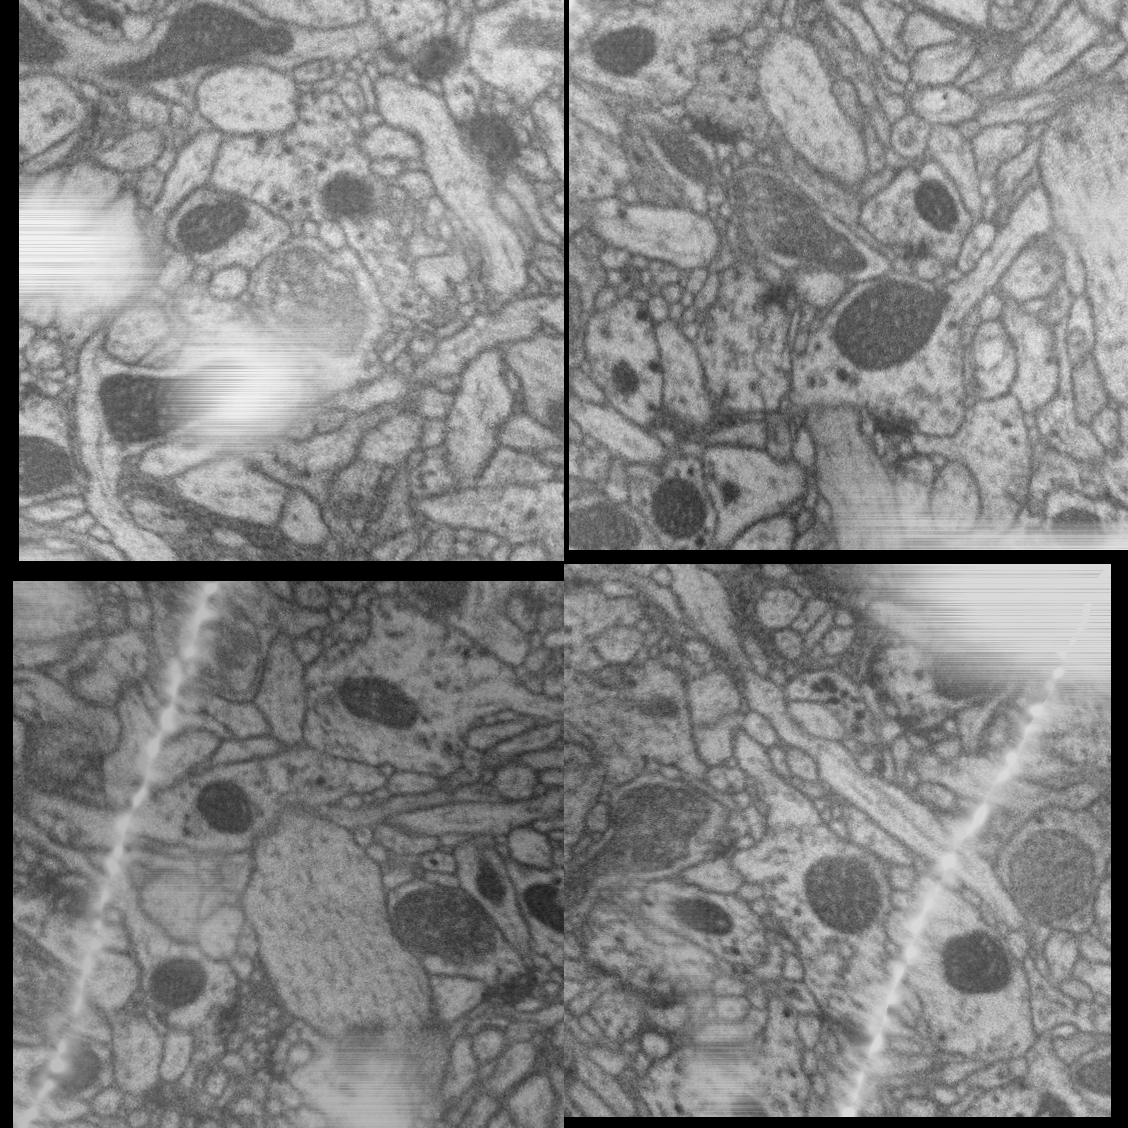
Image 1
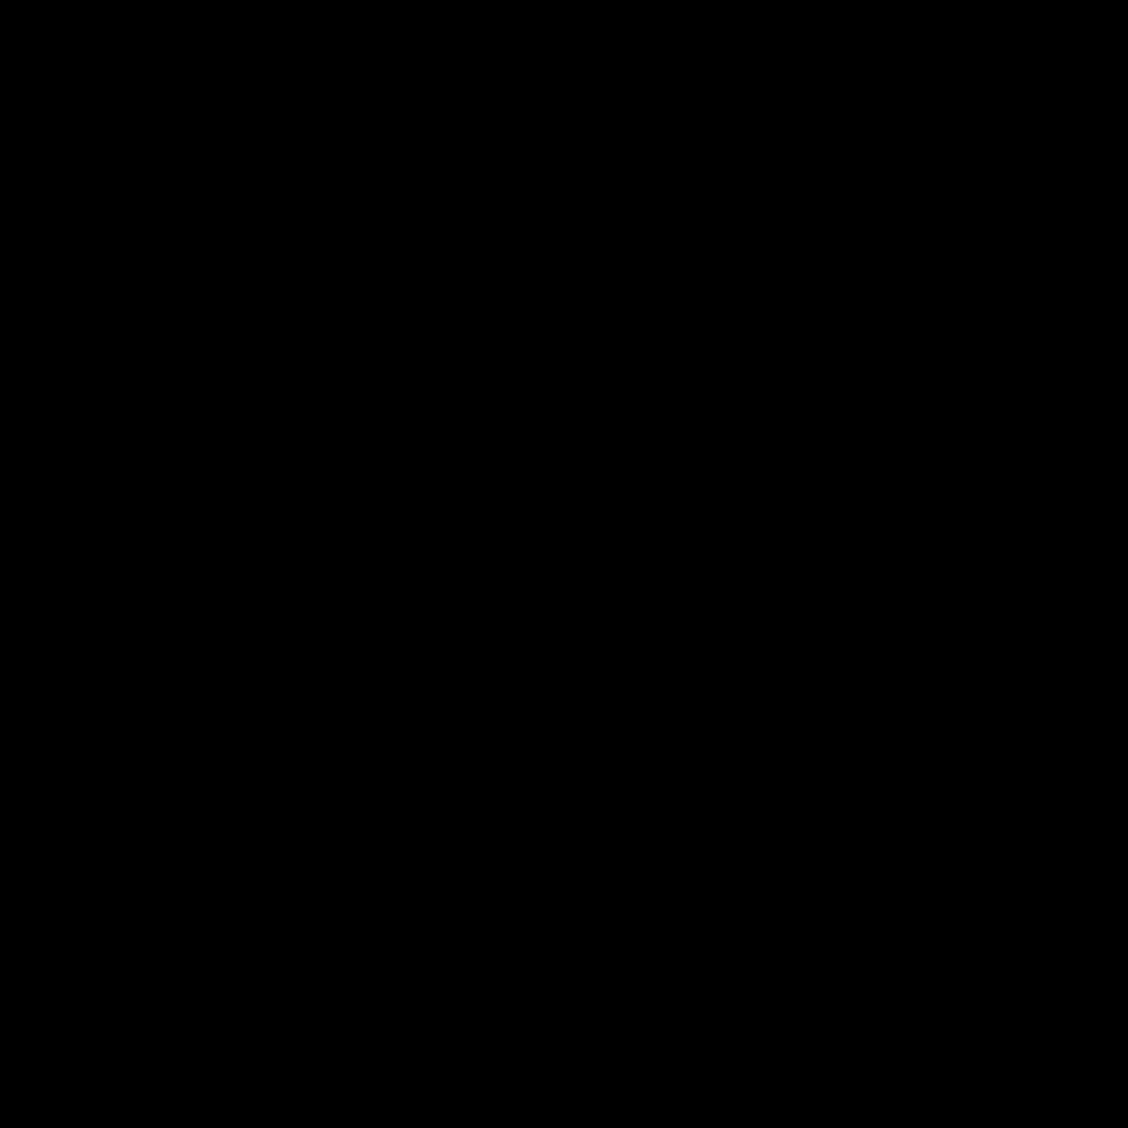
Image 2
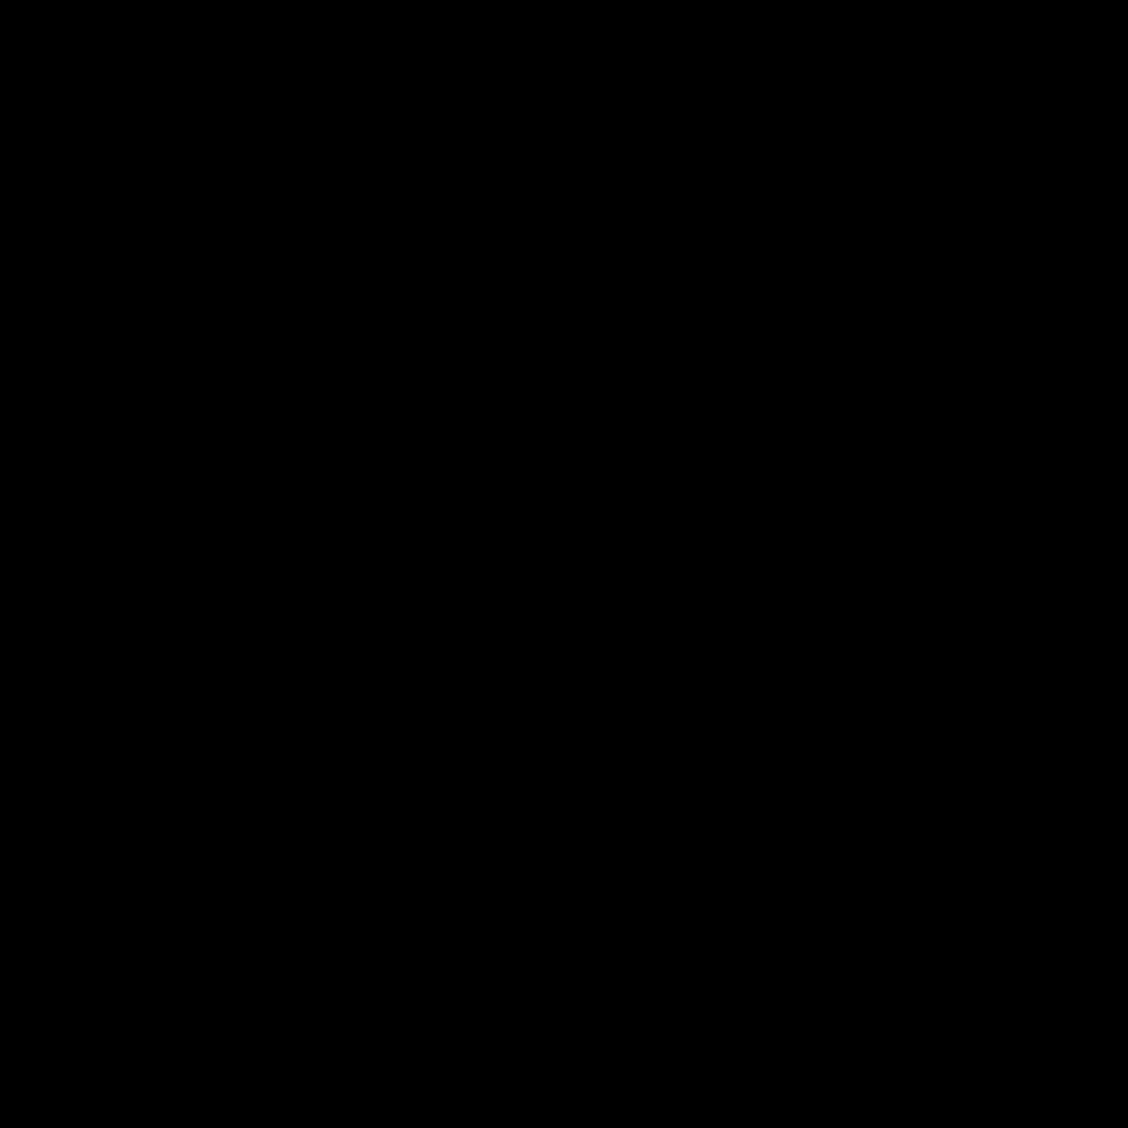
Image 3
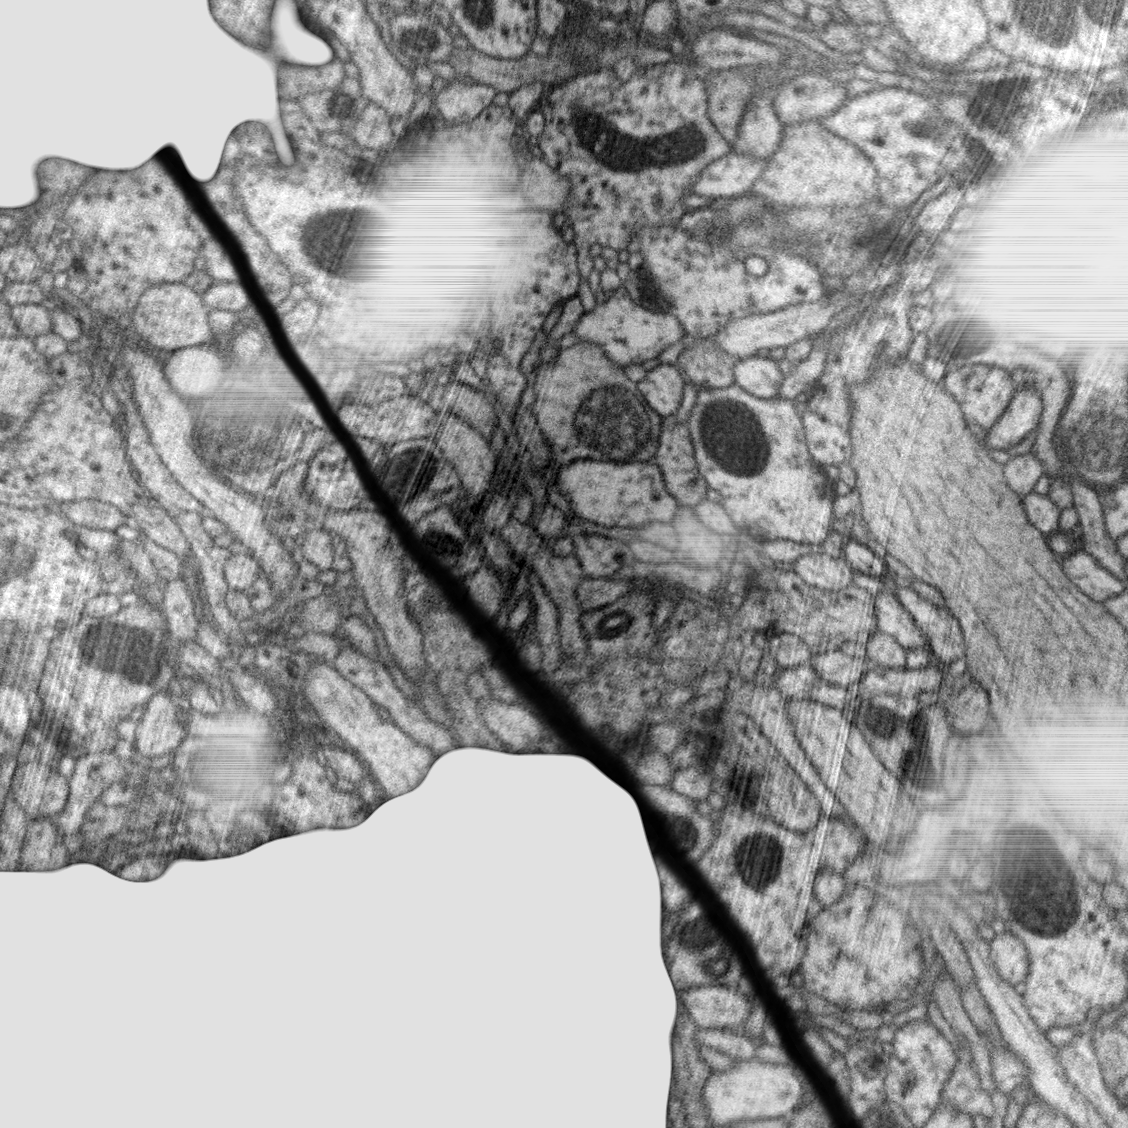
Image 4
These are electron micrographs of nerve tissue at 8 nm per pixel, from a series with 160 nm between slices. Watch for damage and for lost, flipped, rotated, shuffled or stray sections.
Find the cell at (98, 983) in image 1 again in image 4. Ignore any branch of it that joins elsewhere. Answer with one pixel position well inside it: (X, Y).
(662, 387)

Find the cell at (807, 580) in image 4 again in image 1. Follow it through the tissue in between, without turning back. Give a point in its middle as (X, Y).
(887, 20)

